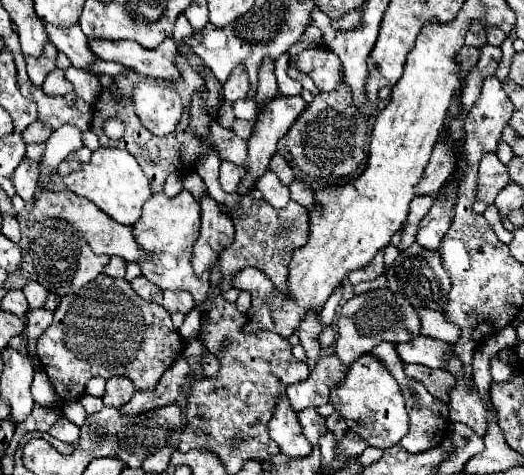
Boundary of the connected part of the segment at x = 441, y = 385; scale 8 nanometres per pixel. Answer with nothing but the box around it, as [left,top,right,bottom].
[404,365,456,403]

